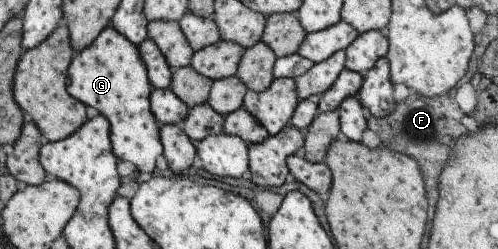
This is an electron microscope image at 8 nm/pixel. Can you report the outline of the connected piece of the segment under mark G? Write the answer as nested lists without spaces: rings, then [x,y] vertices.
[[[108,25],[88,47],[74,55],[67,72],[67,90],[70,95],[98,109],[99,113],[105,115],[110,122],[109,138],[115,156],[119,160],[133,163],[138,173],[152,174],[156,167],[156,159],[163,154],[163,145],[159,134],[160,127],[151,110],[149,97],[153,87],[147,74],[146,62],[142,59],[138,46]]]

